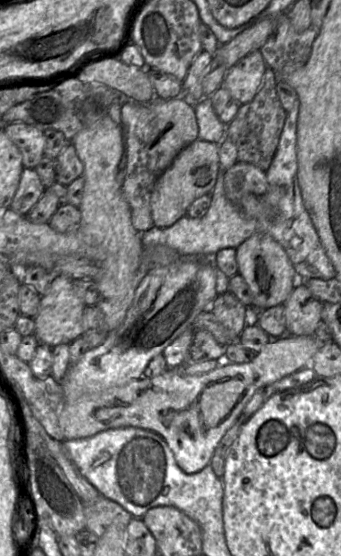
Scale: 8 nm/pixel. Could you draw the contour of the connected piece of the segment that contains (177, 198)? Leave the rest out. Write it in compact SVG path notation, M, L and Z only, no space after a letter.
M197 139L186 146L154 184L150 199L154 226L167 228L185 216L196 199L212 192L219 175L219 144Z

